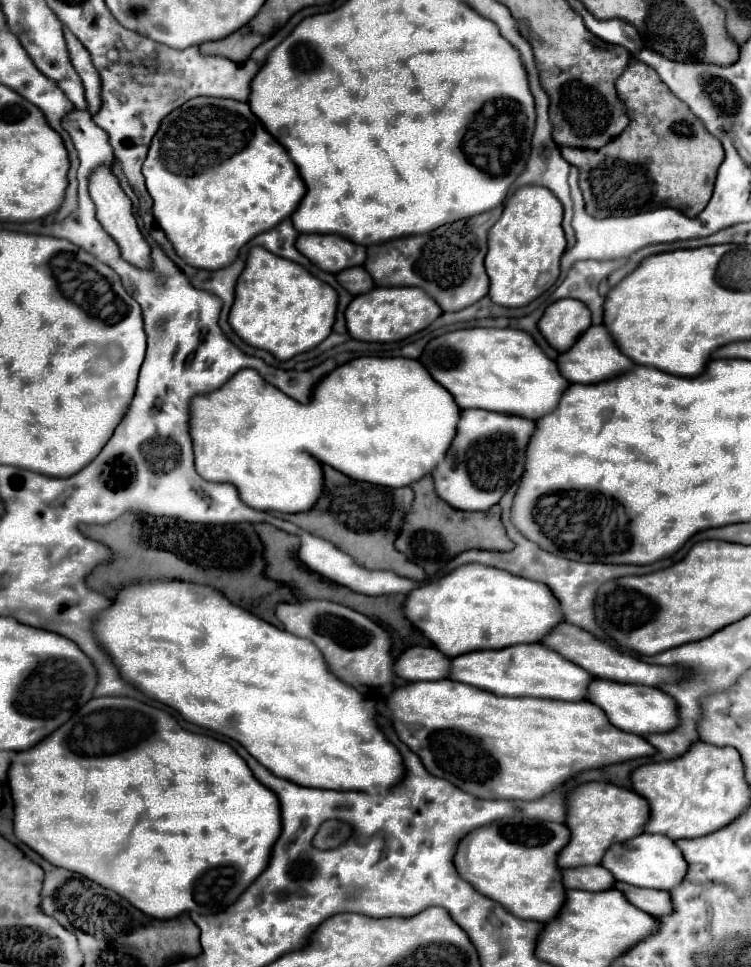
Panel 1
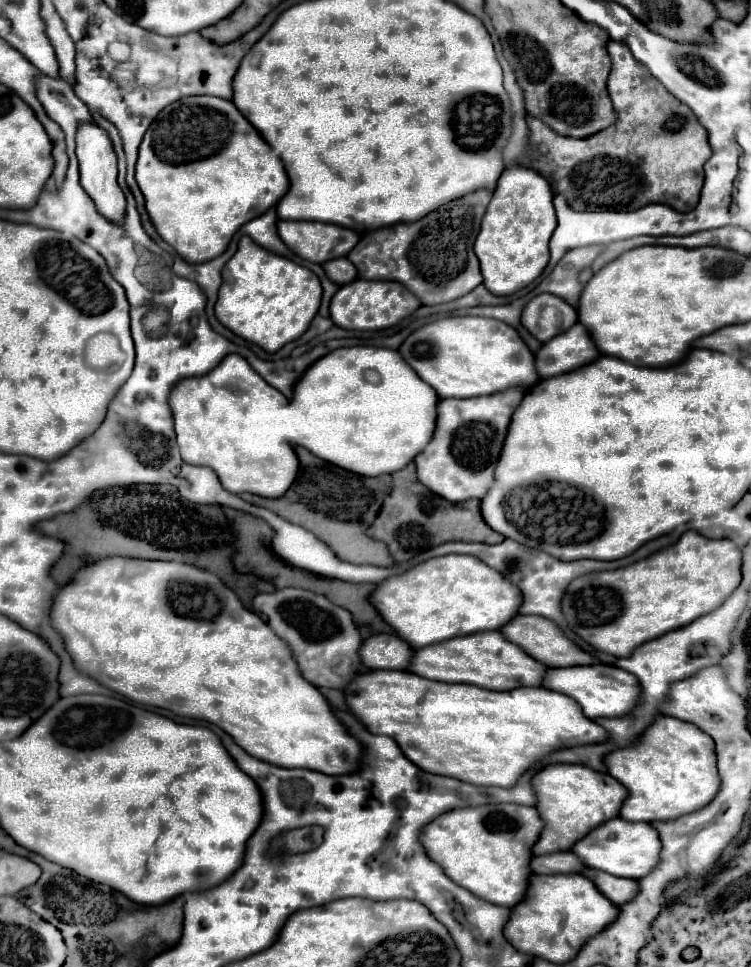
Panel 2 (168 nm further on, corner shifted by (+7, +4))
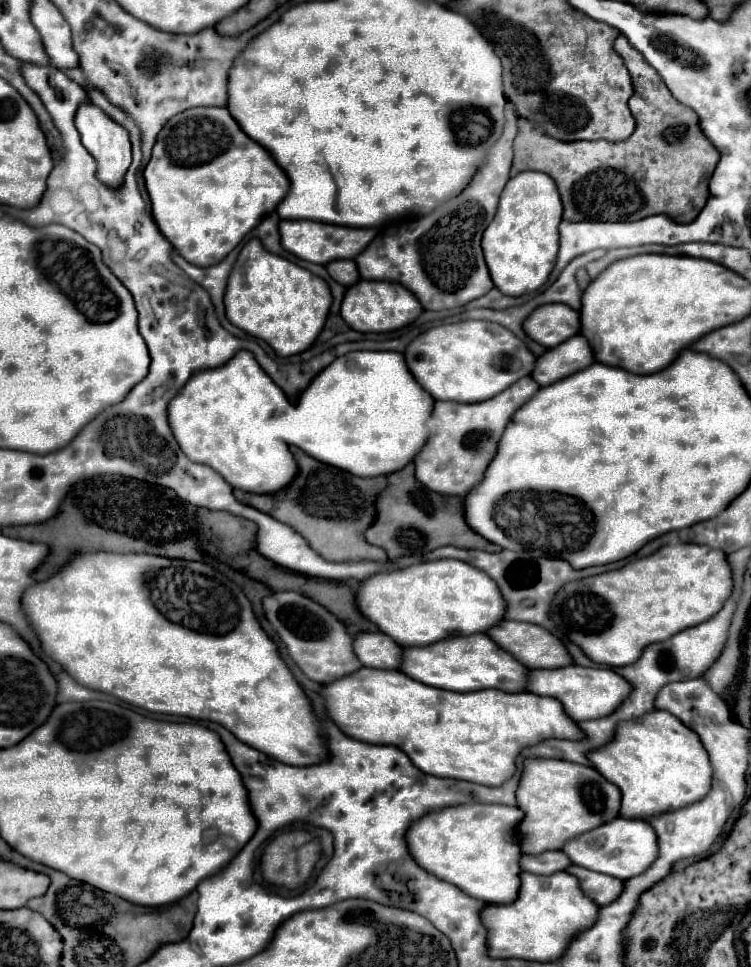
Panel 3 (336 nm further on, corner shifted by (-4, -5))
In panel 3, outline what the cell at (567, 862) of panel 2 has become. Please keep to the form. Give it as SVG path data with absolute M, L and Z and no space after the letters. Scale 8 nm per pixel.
M549 852L549 854L539 854L537 858L529 856L529 854L523 854L521 858L521 866L525 872L533 872L533 874L543 874L543 876L549 876L549 874L555 874L555 872L563 872L571 866L571 860L565 852Z

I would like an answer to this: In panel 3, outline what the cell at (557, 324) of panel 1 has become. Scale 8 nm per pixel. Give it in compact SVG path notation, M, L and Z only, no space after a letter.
M545 304L531 312L523 328L529 338L545 348L553 348L581 332L581 316L565 304Z

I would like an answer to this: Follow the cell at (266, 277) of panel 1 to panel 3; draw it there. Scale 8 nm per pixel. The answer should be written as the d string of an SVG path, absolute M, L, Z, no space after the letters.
M251 238L243 246L243 250L233 266L233 274L229 276L229 290L225 292L225 308L227 308L229 322L251 336L265 340L281 358L299 354L315 342L315 338L323 330L331 302L333 302L333 296L323 278L289 262L287 258L281 258L281 256L267 258L267 250L263 248L263 244L257 238Z

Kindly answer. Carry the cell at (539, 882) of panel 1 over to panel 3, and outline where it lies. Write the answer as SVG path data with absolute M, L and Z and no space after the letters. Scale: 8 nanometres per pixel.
M465 804L451 806L421 818L409 828L409 850L419 866L425 866L437 878L455 884L469 896L485 904L511 904L519 894L521 846L515 842L517 824L523 820L519 808L501 804Z

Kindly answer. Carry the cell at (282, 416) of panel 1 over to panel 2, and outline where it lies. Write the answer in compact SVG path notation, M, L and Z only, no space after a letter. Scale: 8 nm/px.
M230 353L226 355L218 367L214 367L210 373L206 375L200 375L200 377L186 377L186 379L180 379L174 387L172 387L172 393L170 393L170 409L172 409L172 417L174 417L174 431L176 431L176 437L178 437L178 447L180 447L180 455L186 463L190 465L206 465L206 467L212 467L216 473L218 473L218 479L222 481L222 487L228 489L230 493L256 493L256 495L262 495L262 497L282 497L286 493L286 489L292 485L294 477L296 477L296 471L298 471L298 457L296 457L296 447L302 447L302 445L294 445L290 443L290 437L288 437L288 423L286 423L286 417L290 417L290 411L286 409L288 403L292 401L286 398L280 391L276 391L272 385L268 385L250 365L248 361L242 357L242 355L236 355L236 353Z

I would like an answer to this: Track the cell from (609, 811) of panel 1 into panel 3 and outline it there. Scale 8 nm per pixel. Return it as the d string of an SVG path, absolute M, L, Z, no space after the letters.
M529 758L525 760L525 770L517 788L517 806L525 812L525 818L517 828L517 842L525 854L539 856L549 850L561 850L565 842L575 836L617 818L621 808L621 790L595 768L561 760Z

